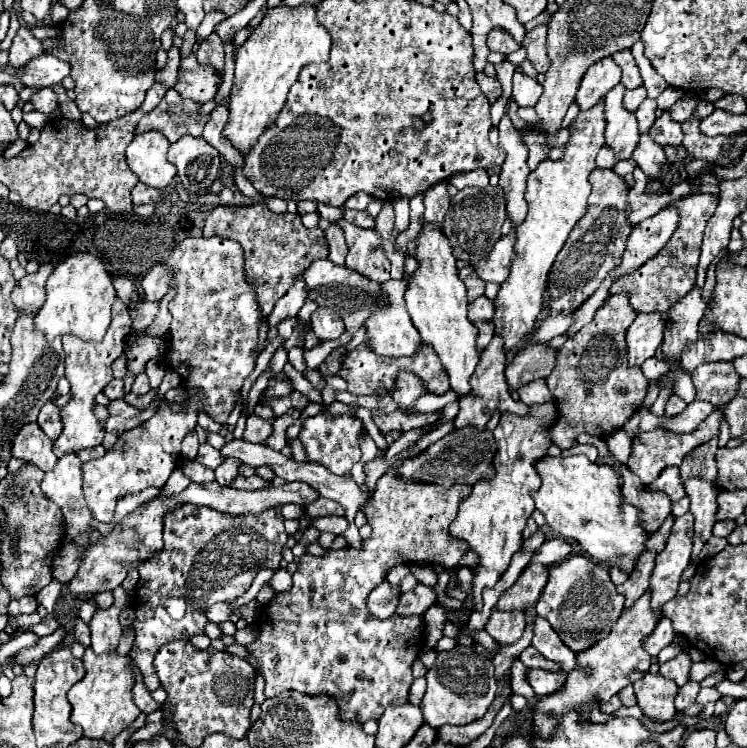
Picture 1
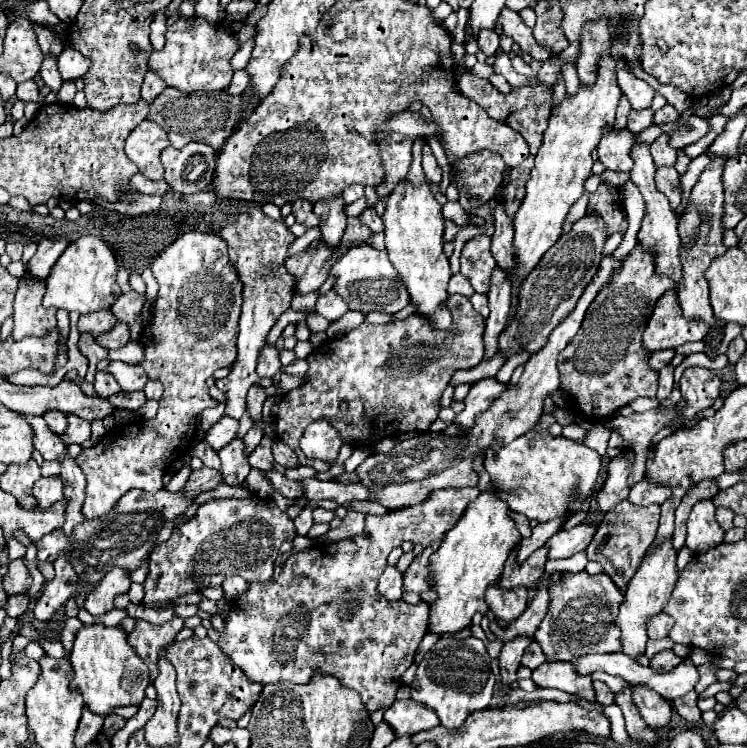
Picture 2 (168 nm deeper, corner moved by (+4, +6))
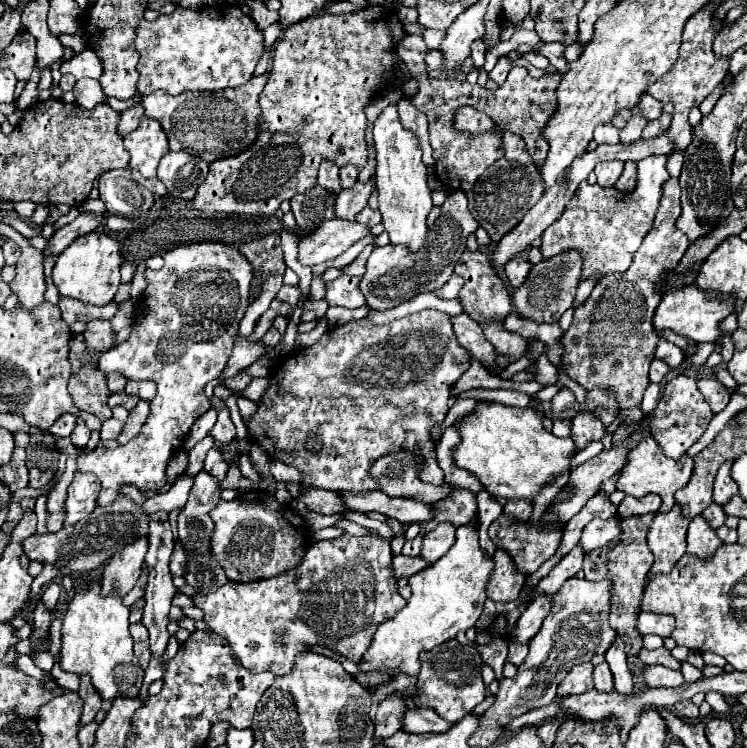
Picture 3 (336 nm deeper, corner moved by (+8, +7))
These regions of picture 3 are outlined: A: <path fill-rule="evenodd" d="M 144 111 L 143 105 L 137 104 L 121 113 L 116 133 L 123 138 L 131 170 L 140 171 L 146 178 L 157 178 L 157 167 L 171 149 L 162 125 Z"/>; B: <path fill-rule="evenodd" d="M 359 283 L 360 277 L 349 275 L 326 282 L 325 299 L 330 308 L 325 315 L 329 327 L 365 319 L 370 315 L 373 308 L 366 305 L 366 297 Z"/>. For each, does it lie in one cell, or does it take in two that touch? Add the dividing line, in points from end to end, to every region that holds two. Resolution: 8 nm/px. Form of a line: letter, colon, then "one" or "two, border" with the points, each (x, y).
A: two, border (143, 114), (139, 117), (136, 127), (122, 137)
B: two, border (365, 305), (352, 309), (339, 305), (330, 306)

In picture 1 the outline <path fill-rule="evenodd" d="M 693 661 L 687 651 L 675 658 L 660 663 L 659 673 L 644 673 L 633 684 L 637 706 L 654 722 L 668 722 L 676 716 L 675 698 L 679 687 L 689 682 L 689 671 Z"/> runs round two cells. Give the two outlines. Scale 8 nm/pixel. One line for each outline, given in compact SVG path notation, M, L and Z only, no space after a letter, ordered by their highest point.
M684 651L675 658L664 662L664 664L660 663L659 673L661 676L664 676L664 678L673 680L678 687L681 687L684 686L686 682L689 682L691 664L693 664L691 657L687 651Z
M644 673L644 676L633 684L637 706L654 722L668 722L676 716L675 698L679 687L673 680L664 678L660 673Z

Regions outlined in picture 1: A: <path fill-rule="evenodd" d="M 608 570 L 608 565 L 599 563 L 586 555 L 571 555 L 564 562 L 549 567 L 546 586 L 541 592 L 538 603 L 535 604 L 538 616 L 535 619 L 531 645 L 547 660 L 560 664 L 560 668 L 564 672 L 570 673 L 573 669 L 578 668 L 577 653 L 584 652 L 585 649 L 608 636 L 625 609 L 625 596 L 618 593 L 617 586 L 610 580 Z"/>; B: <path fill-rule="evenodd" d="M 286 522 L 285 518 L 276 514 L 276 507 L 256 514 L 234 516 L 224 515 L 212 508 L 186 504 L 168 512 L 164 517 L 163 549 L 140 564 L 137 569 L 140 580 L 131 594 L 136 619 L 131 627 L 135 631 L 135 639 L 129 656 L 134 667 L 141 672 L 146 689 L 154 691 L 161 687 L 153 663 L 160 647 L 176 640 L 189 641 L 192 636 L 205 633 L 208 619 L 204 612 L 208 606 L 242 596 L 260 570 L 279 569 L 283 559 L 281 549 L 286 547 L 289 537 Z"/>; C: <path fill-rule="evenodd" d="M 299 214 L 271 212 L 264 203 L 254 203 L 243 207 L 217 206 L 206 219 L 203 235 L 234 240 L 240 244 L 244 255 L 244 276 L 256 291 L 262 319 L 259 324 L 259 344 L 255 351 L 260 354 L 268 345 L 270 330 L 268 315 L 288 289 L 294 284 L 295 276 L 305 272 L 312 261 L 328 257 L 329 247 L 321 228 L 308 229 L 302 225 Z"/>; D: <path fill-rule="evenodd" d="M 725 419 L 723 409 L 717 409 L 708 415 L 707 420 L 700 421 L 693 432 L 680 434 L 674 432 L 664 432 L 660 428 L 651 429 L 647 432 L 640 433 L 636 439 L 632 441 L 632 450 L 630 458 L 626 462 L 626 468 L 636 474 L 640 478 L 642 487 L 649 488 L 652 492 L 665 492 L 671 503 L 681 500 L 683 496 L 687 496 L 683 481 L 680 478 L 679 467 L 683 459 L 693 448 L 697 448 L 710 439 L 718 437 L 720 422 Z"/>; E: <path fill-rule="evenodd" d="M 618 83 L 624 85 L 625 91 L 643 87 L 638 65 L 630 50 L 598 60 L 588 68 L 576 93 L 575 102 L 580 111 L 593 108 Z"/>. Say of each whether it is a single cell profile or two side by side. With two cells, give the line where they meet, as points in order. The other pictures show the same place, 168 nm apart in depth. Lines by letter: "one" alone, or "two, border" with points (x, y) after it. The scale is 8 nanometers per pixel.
A: two, border (538, 616), (543, 617), (559, 638), (576, 653)
B: one
C: one
D: two, border (678, 467), (666, 467), (649, 487)
E: two, border (612, 57), (620, 69), (619, 83)

